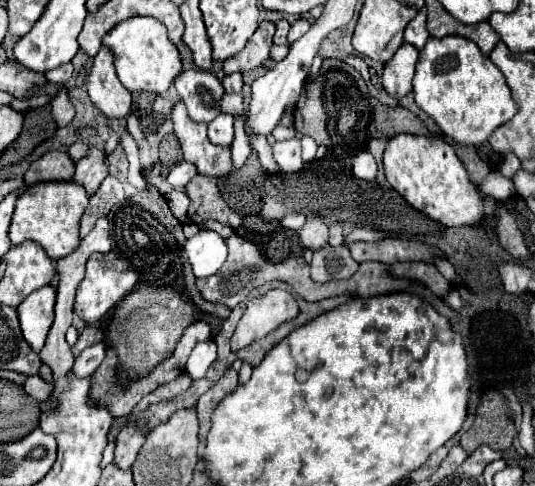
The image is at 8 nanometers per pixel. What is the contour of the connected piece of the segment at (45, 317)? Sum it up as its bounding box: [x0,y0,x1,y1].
[16,285,56,353]

